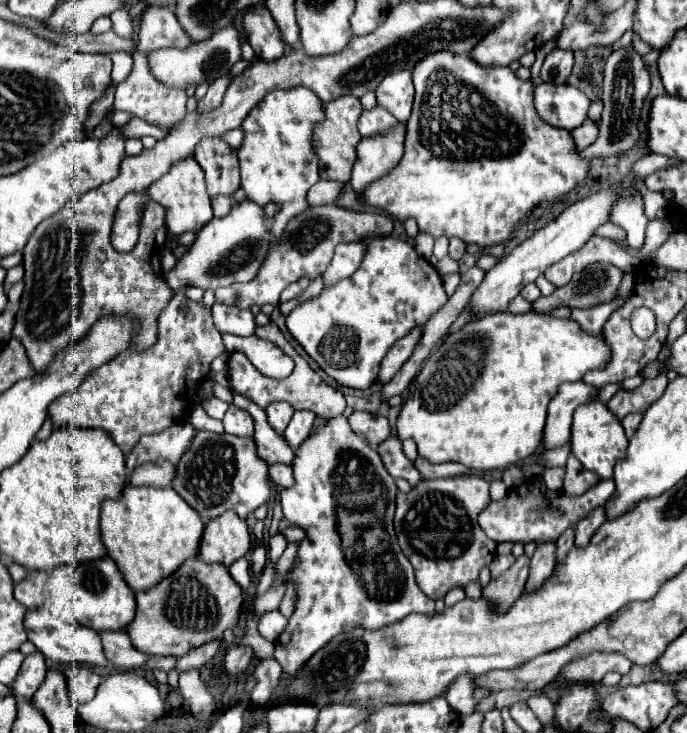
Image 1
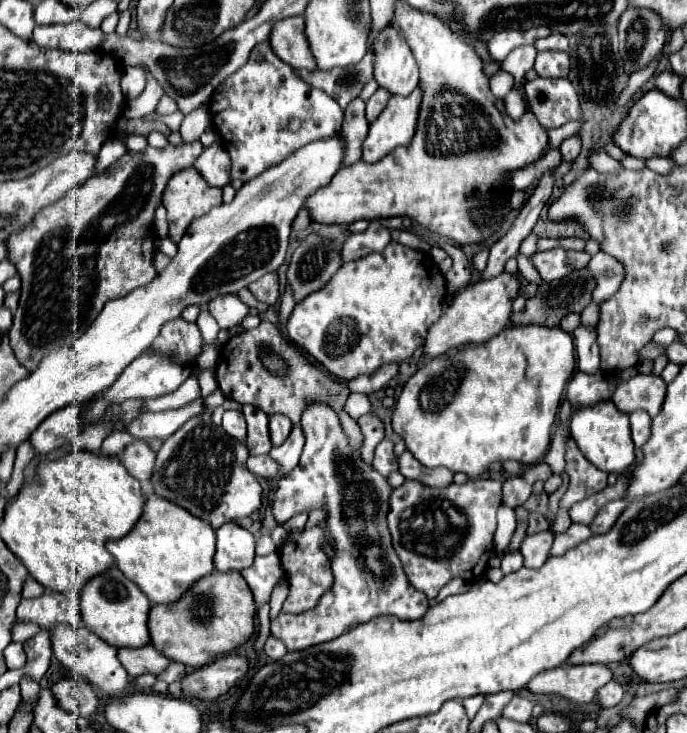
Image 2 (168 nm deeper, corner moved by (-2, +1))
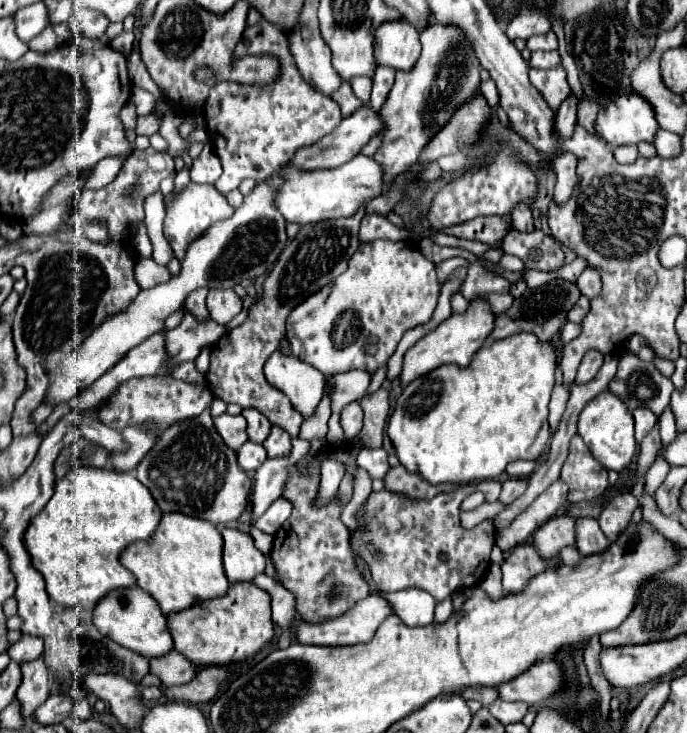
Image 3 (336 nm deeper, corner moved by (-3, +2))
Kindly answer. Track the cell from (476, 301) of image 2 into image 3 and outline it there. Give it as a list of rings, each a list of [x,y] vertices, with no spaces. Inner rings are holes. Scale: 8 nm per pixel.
[[[483,298],[471,300],[471,304],[469,304],[469,308],[467,308],[465,314],[451,314],[433,332],[429,332],[413,348],[409,348],[405,352],[405,356],[403,356],[403,370],[399,374],[401,388],[405,388],[415,378],[429,374],[431,370],[435,370],[435,368],[439,368],[443,364],[469,366],[469,362],[475,356],[475,352],[487,340],[487,334],[491,334],[493,320],[495,320],[495,316],[493,316],[493,312],[489,312],[489,304]]]

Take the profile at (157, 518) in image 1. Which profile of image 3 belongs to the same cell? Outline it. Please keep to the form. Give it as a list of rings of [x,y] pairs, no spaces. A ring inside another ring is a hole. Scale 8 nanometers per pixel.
[[[165,514],[155,536],[147,542],[127,546],[121,560],[123,566],[135,574],[137,584],[159,602],[165,616],[211,598],[219,598],[229,588],[229,580],[223,570],[221,532],[211,526],[211,522],[203,522],[201,518]]]

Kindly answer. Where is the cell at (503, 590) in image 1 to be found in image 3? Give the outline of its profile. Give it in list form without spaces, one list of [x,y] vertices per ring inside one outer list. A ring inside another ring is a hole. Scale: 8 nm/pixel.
[[[559,514],[547,520],[537,532],[533,534],[533,544],[543,554],[543,558],[555,556],[555,550],[563,550],[565,546],[575,546],[575,522],[569,514]]]

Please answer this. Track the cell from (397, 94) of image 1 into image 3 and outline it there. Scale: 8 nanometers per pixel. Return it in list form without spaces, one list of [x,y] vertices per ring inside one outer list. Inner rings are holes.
[[[401,20],[383,22],[375,32],[375,58],[395,70],[411,70],[421,54],[419,30]]]

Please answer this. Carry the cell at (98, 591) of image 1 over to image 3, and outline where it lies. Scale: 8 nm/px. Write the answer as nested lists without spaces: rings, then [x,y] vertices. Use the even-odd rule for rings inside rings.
[[[135,586],[135,590],[115,590],[107,594],[107,598],[103,598],[99,606],[95,606],[93,622],[111,640],[147,658],[165,656],[173,648],[173,638],[167,628],[167,616],[159,610],[159,604],[155,602],[155,598],[151,598],[151,594],[147,594],[139,586]]]

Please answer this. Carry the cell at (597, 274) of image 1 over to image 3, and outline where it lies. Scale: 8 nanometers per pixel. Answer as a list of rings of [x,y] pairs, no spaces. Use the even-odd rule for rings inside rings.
[[[553,278],[551,282],[533,290],[527,288],[525,294],[517,298],[507,312],[495,316],[495,326],[493,326],[493,332],[489,334],[489,340],[501,340],[519,332],[533,332],[539,340],[553,340],[557,338],[563,326],[563,314],[571,310],[571,306],[579,300],[579,296],[581,292],[577,284],[561,280],[561,278]]]

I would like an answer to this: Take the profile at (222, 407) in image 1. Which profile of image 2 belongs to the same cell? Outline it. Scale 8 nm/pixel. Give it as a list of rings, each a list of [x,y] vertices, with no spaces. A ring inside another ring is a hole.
[[[202,397],[178,409],[168,409],[168,411],[158,411],[158,413],[148,411],[148,413],[142,413],[142,417],[134,419],[128,433],[132,433],[138,439],[148,439],[148,437],[166,439],[172,433],[176,433],[188,419],[202,417],[206,411],[208,407]]]

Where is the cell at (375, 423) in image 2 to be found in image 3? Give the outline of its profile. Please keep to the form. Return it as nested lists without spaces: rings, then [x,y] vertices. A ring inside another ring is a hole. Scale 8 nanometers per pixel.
[[[351,402],[341,410],[341,428],[345,432],[345,438],[351,440],[353,436],[359,434],[363,426],[363,410],[359,406],[359,402]]]

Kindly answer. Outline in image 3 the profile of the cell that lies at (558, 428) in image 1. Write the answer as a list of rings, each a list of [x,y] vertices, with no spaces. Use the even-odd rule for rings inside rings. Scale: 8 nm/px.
[[[589,350],[589,352],[583,356],[583,362],[581,362],[581,366],[579,366],[579,372],[577,372],[575,382],[577,382],[577,384],[589,382],[589,380],[597,374],[597,370],[601,368],[601,364],[603,364],[603,354],[601,354],[599,350]]]

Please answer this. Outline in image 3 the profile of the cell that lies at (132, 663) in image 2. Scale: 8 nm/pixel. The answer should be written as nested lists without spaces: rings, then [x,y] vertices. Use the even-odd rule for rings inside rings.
[[[171,650],[169,654],[151,660],[151,672],[161,678],[163,686],[179,686],[191,682],[197,674],[197,666],[177,650]]]

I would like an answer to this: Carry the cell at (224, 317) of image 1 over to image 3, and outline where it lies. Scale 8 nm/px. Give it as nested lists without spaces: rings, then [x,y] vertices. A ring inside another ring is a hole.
[[[215,288],[209,290],[207,310],[217,324],[225,326],[233,316],[241,312],[241,308],[243,308],[241,298],[233,290],[215,290]]]

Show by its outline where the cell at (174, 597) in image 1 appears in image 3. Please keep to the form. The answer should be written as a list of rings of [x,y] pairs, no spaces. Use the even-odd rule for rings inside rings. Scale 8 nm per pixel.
[[[253,582],[231,584],[231,590],[227,590],[223,598],[213,598],[211,602],[191,606],[191,610],[183,610],[183,614],[171,614],[169,630],[175,648],[197,666],[241,662],[265,648],[275,634],[271,620],[271,598]]]

